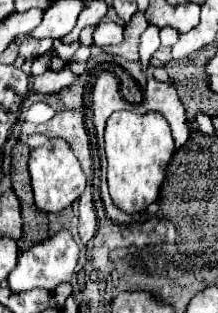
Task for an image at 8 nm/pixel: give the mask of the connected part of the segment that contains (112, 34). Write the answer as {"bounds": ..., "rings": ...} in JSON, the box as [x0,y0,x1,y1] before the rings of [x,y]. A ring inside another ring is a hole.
{"bounds":[93,23,123,49],"rings":[[[99,23],[93,33],[93,43],[103,49],[107,45],[119,45],[123,41],[123,27],[117,23]]]}

